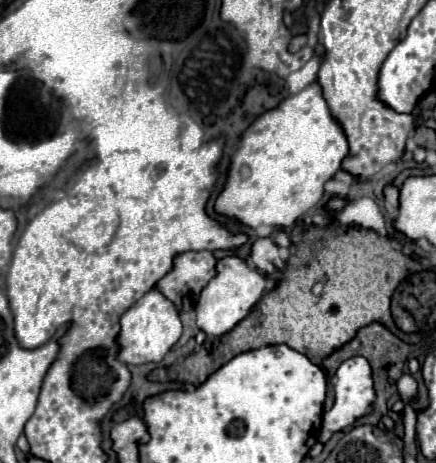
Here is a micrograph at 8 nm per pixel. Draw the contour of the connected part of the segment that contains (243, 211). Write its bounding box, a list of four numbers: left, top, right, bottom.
[215,78,347,228]

